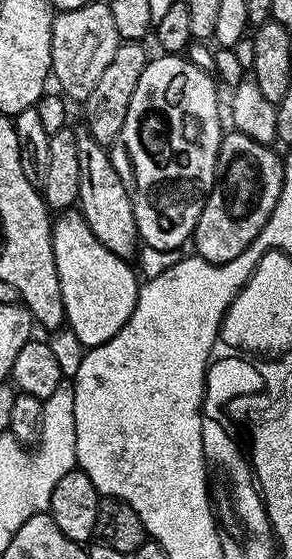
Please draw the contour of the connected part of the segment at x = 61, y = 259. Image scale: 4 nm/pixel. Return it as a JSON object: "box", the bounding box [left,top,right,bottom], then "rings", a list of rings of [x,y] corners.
{"box":[52,211,140,348],"rings":[[[76,211],[65,212],[53,222],[52,245],[69,328],[85,348],[104,344],[121,331],[133,313],[140,288],[137,272],[127,260],[110,253]]]}

